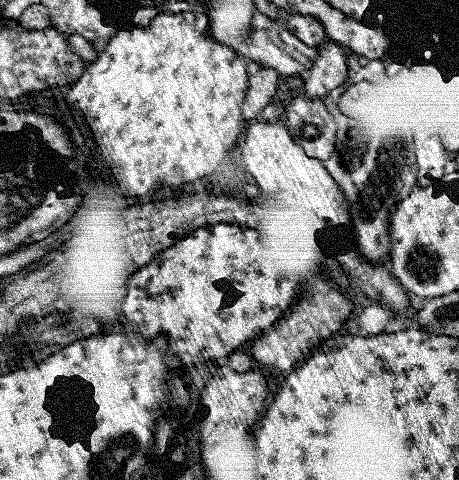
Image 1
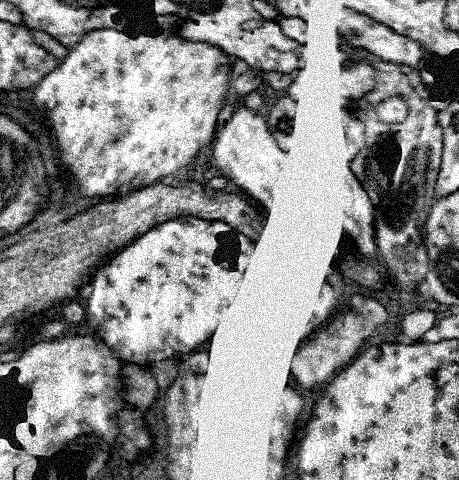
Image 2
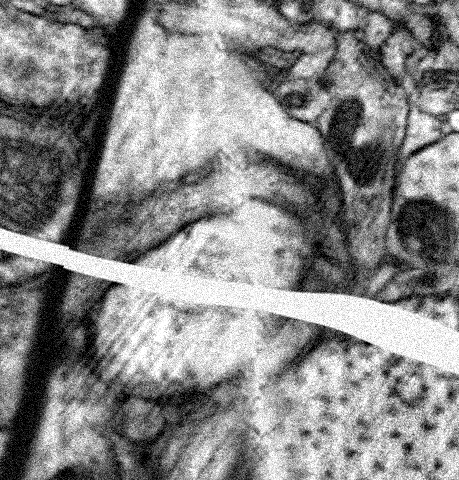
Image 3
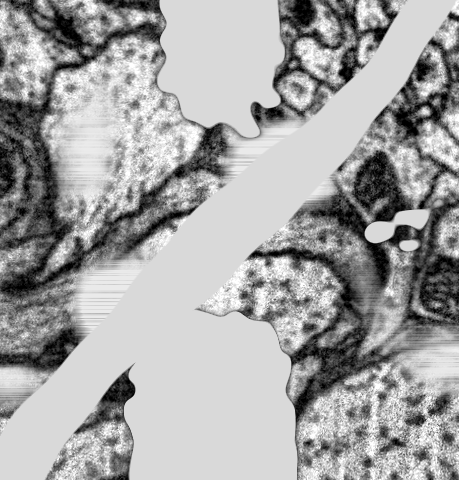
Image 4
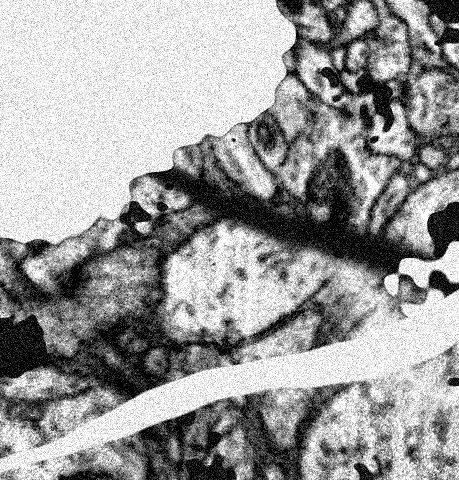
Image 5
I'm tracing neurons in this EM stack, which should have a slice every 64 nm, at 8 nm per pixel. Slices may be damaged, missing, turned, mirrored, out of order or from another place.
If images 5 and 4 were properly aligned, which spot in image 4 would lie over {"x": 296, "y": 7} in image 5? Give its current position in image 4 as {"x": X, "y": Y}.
{"x": 308, "y": 16}

